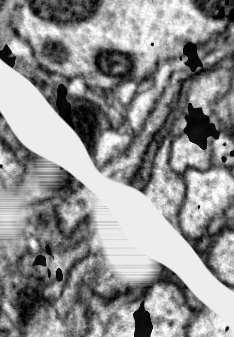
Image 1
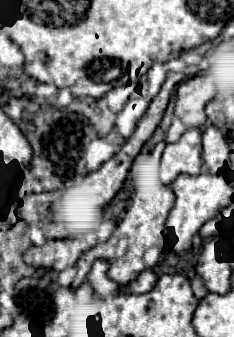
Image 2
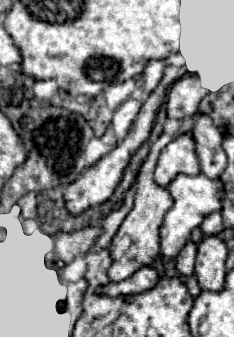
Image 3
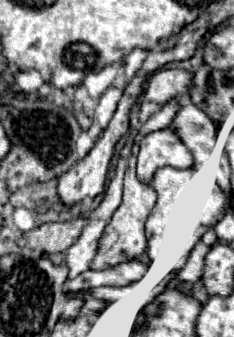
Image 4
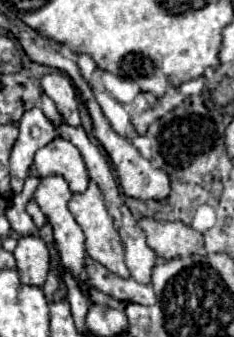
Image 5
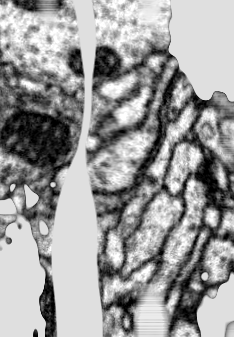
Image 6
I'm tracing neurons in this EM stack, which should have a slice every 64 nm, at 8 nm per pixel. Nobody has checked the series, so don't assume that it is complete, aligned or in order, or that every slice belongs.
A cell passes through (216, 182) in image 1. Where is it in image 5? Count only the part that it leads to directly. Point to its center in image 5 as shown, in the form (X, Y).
(53, 194)

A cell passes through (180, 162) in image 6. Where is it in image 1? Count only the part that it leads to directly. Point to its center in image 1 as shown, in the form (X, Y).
(192, 151)

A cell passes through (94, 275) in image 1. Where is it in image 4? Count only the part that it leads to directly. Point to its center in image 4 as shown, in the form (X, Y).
(126, 226)

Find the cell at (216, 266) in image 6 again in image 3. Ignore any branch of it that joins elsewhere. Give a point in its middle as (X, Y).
(210, 262)

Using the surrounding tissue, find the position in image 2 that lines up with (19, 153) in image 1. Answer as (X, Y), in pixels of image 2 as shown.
(35, 136)

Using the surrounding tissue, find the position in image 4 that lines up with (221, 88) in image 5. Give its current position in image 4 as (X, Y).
(0, 81)

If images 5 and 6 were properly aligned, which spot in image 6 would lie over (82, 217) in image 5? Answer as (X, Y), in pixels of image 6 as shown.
(175, 217)

